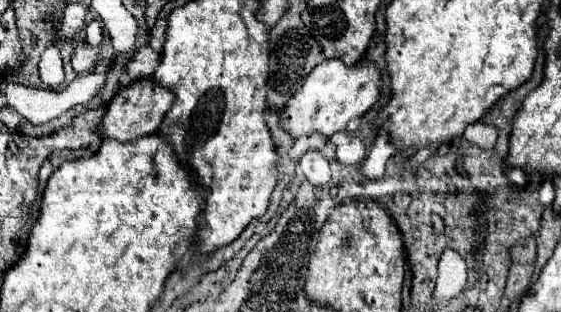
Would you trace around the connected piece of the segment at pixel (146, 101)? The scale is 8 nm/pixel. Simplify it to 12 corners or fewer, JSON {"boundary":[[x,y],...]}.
{"boundary":[[151,80],[121,88],[95,132],[119,142],[153,134],[173,94]]}

